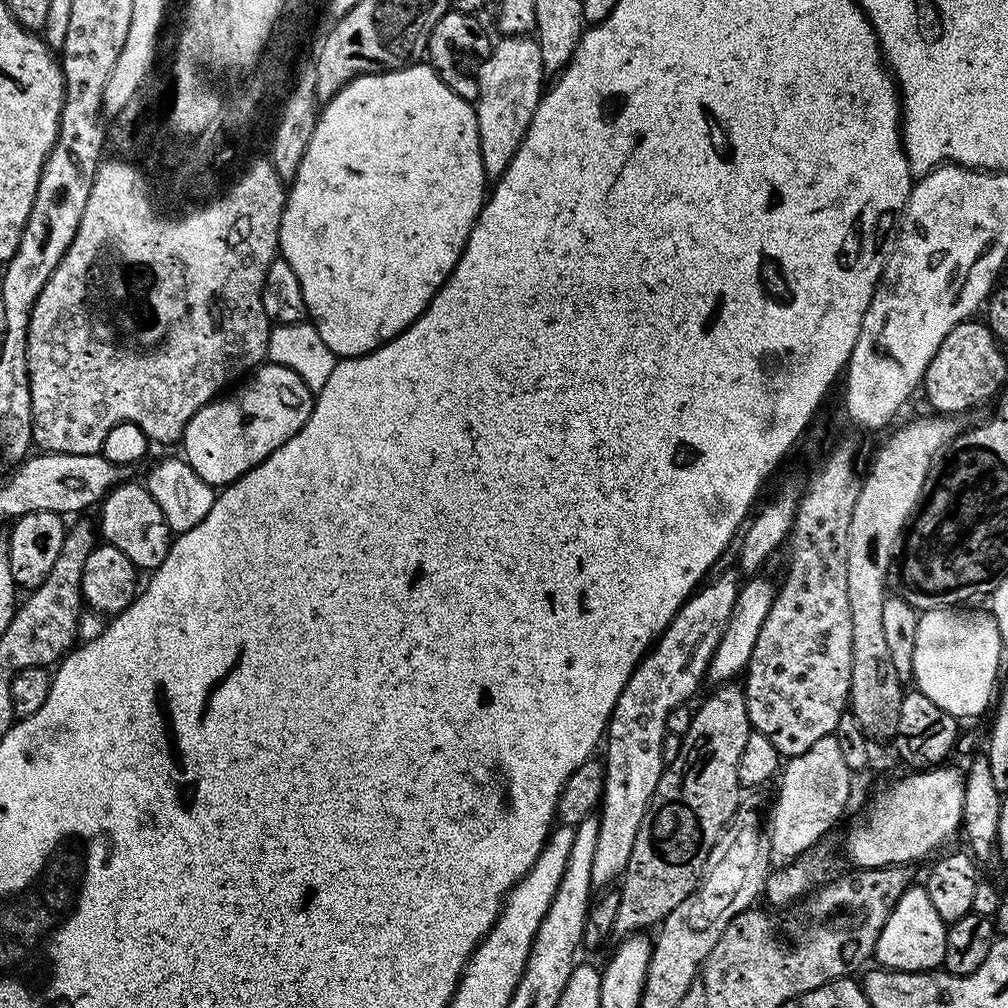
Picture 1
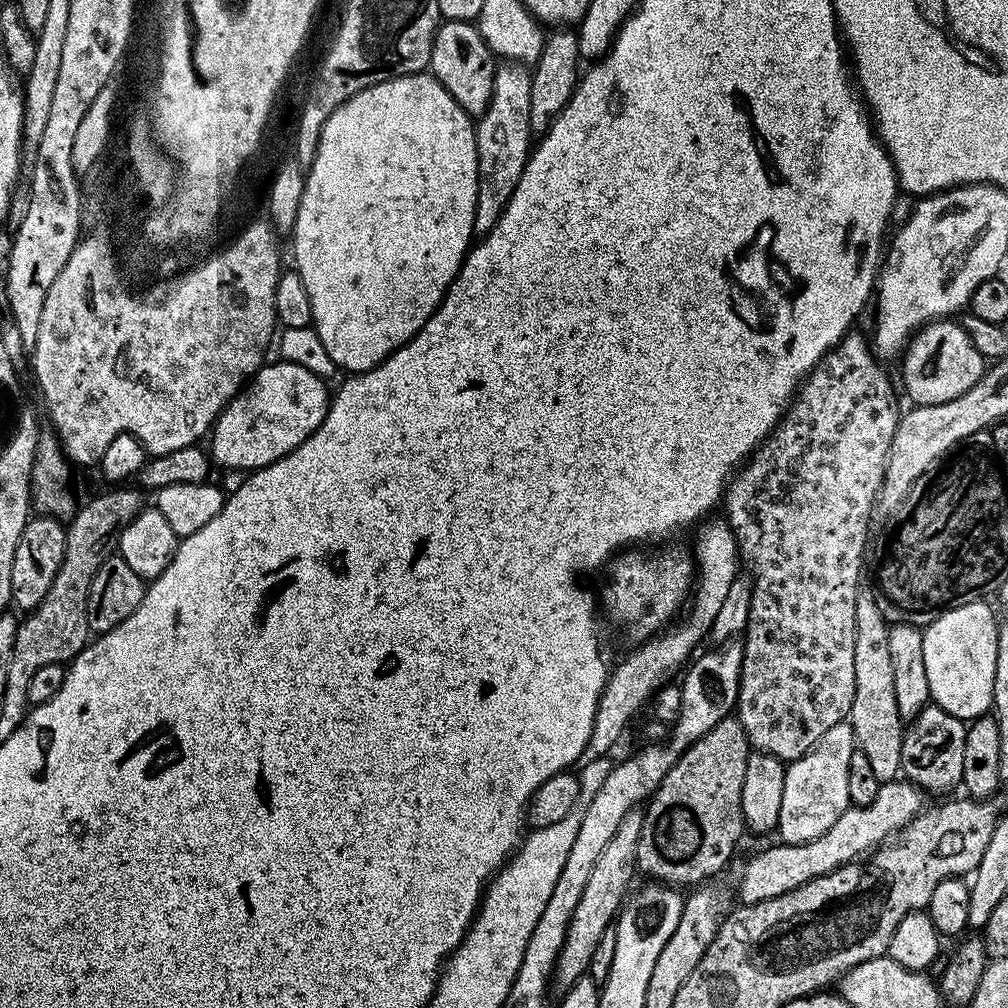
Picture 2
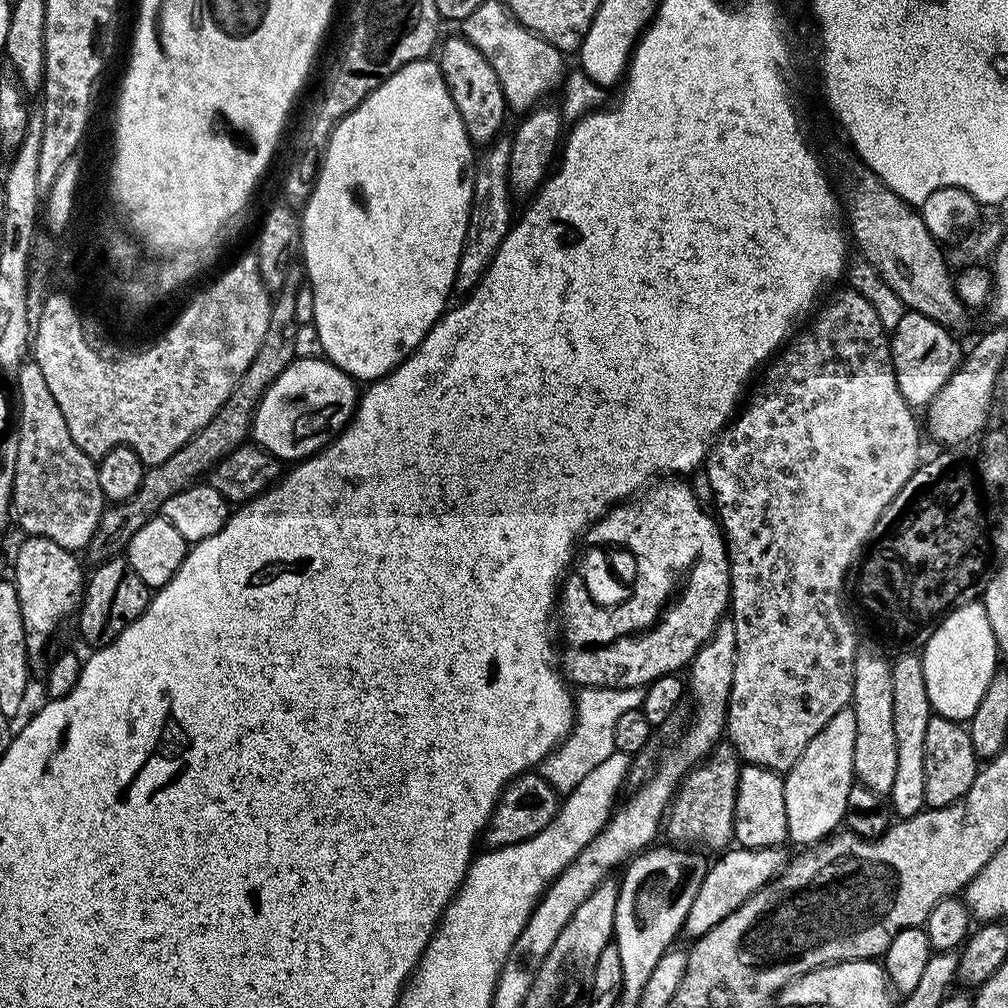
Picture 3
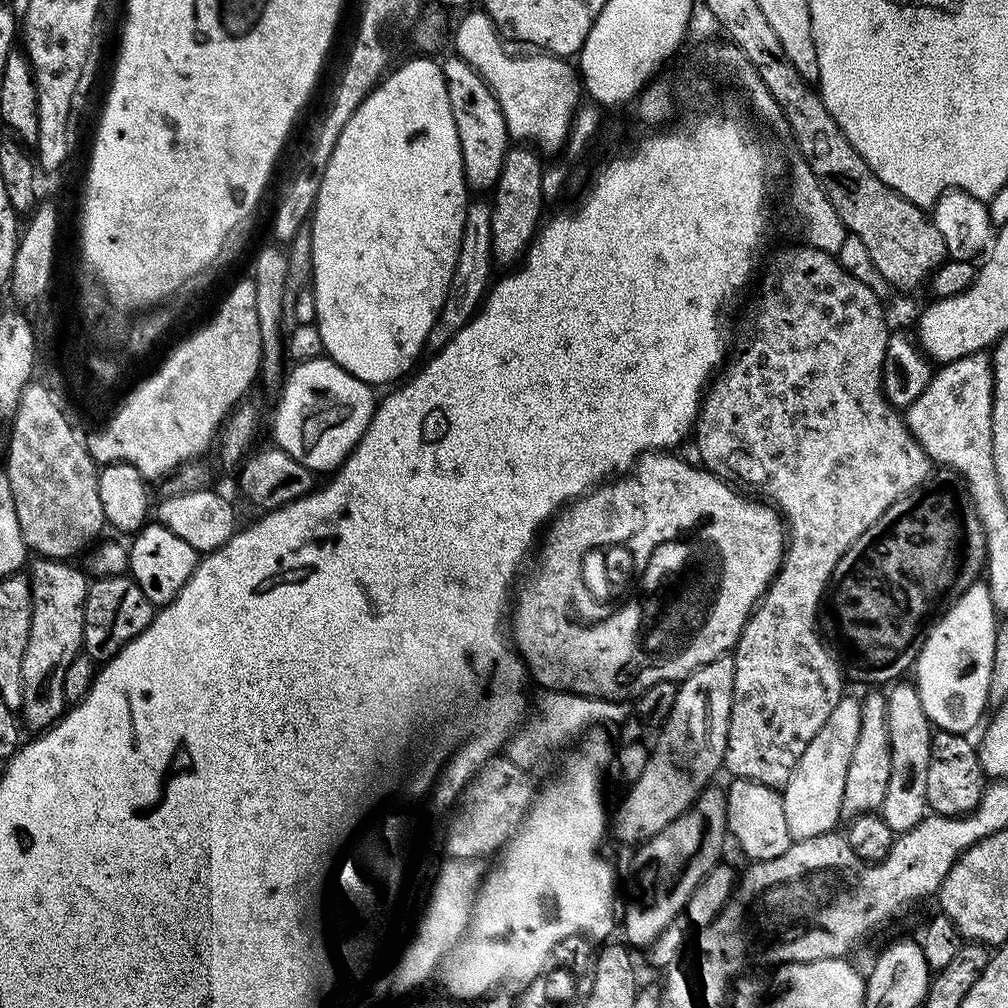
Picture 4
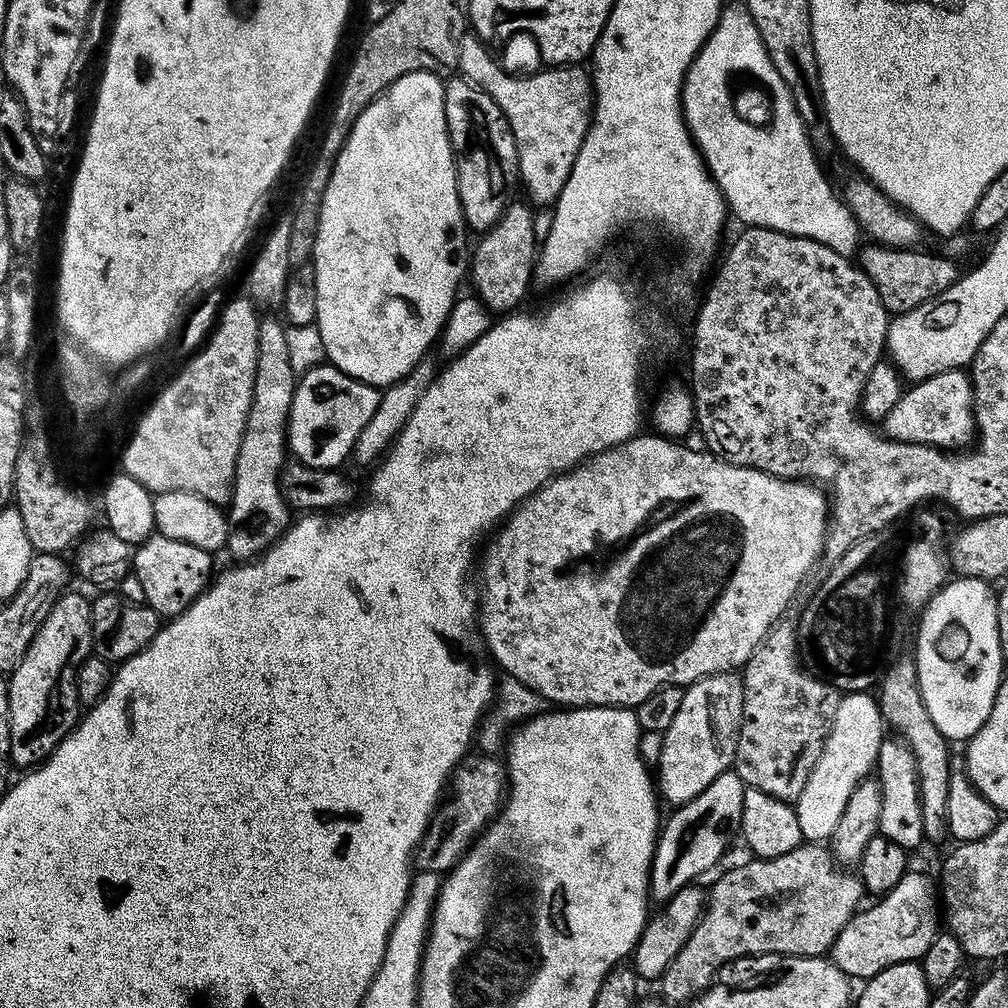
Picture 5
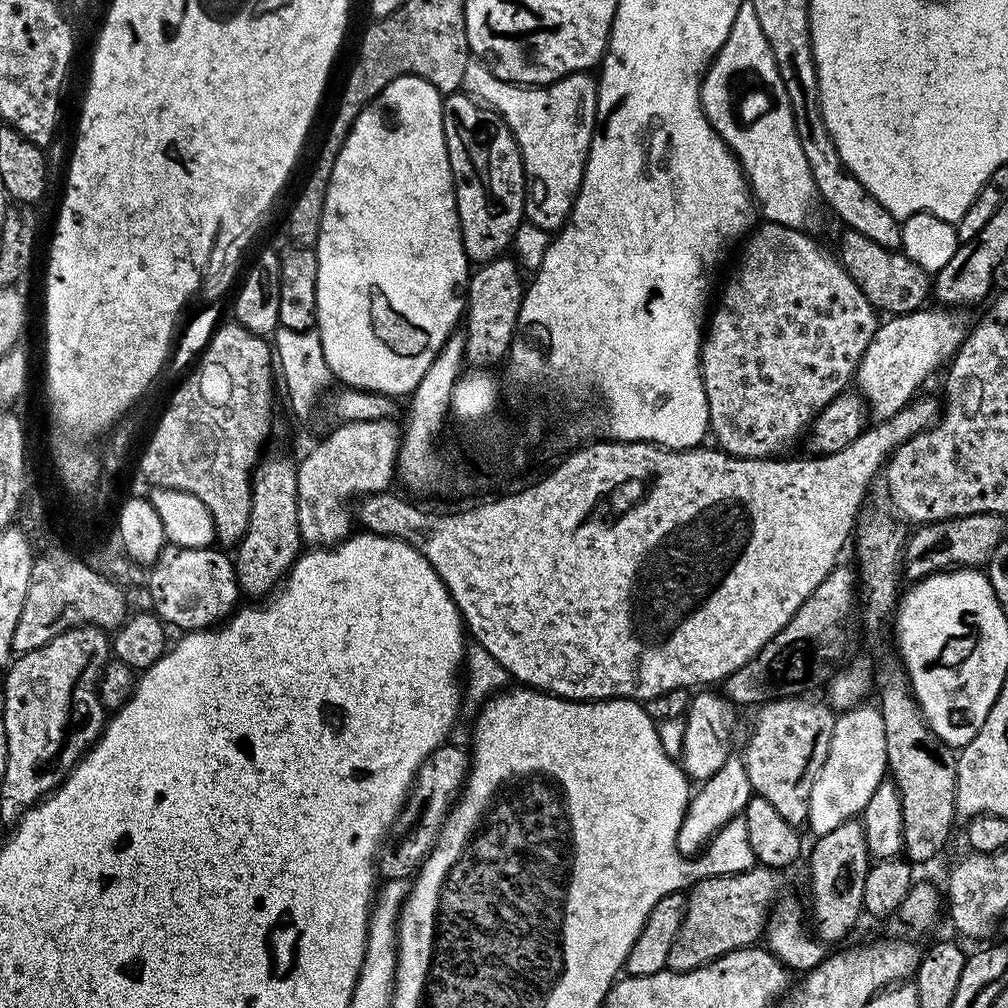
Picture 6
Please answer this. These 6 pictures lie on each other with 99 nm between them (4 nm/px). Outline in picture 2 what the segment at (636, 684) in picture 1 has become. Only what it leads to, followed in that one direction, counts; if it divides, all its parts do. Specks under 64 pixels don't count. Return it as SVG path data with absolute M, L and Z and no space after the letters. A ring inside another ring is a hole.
M633 810L630 814L626 814L626 818L622 818L622 824L615 831L614 838L610 838L600 857L594 861L590 878L582 889L582 898L574 910L574 918L570 918L570 926L566 930L566 942L562 942L562 950L556 959L554 988L555 991L557 988L557 993L569 992L587 973L590 958L594 954L594 946L598 946L602 934L606 934L606 930L624 907L633 887L632 879L638 876L636 866L638 834L642 834L643 821L643 811Z

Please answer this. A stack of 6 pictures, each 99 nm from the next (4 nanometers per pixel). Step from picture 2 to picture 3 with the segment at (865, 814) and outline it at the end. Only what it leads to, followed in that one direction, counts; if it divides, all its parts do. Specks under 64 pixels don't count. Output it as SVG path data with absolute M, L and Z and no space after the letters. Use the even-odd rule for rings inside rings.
M732 846L723 854L717 855L712 865L707 865L702 886L698 886L698 894L694 894L694 902L690 906L690 914L686 914L683 935L695 938L714 930L722 918L734 914L742 902L746 902L758 890L765 888L775 876L780 875L786 867L785 849L778 848L742 848Z

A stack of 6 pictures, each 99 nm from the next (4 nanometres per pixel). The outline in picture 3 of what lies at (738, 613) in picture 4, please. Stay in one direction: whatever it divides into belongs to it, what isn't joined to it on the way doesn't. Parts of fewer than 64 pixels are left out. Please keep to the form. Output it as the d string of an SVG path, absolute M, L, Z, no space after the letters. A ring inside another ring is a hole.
M711 511L704 515L704 562L696 568L694 584L690 584L690 592L686 592L684 600L672 608L668 613L668 620L664 624L657 621L648 631L630 636L618 637L606 645L572 645L565 643L562 648L562 672L573 685L608 688L644 688L651 680L660 676L671 676L681 671L680 667L691 665L696 652L712 635L720 621L725 619L730 608L732 594L732 575L728 572L728 546L724 533L718 523L717 517Z

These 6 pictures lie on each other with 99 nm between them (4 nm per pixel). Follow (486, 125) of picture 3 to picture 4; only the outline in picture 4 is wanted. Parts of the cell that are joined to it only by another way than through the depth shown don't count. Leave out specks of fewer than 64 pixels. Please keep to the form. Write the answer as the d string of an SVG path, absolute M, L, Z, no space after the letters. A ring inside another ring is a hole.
M449 55L448 61L440 64L446 82L446 94L450 94L450 110L454 114L454 126L458 130L458 142L462 150L464 177L468 180L469 189L495 189L502 174L504 159L510 147L510 137L506 118L498 106L498 98L490 86L461 56Z

